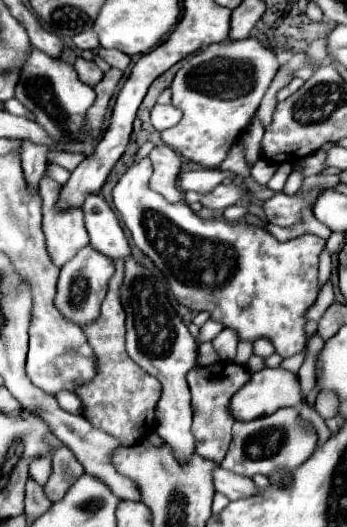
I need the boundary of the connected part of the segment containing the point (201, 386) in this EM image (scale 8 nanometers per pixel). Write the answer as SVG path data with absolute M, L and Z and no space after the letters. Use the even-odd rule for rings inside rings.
M217 362L211 366L203 366L199 370L191 370L187 374L187 382L191 388L191 410L193 410L193 434L197 440L197 454L221 464L221 460L227 454L229 442L231 442L231 426L235 424L235 418L229 412L231 398L237 390L241 390L249 382L251 374L231 362L227 362L227 374L225 364Z

